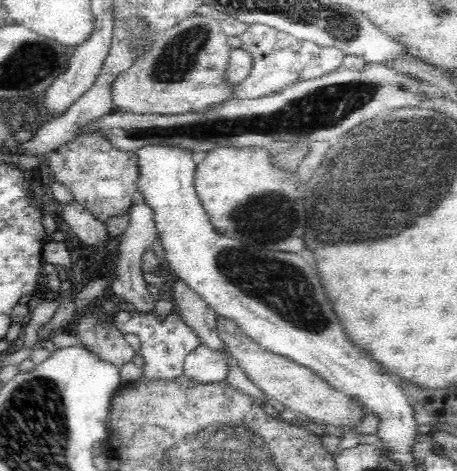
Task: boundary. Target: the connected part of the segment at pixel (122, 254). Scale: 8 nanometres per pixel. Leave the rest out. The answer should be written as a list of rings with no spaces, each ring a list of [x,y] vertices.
[[[144,203],[132,204],[130,208],[131,219],[125,231],[121,234],[121,243],[119,244],[119,257],[117,262],[116,279],[110,285],[108,293],[113,296],[116,303],[130,303],[132,309],[141,316],[154,316],[154,303],[156,302],[151,292],[146,288],[146,283],[142,277],[141,265],[142,256],[149,248],[150,244],[156,241],[156,231],[152,223],[150,209]]]

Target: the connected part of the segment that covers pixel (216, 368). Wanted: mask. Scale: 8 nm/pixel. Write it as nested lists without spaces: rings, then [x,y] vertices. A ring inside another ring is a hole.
[[[200,343],[183,360],[183,373],[200,383],[224,381],[227,366],[220,354]]]

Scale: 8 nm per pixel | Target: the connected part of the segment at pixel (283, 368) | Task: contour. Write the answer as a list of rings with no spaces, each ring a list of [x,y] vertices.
[[[216,314],[215,326],[219,338],[229,347],[230,353],[238,361],[239,368],[245,373],[247,380],[258,386],[272,400],[282,402],[288,410],[297,415],[306,414],[314,423],[342,424],[344,427],[356,426],[365,416],[358,402],[335,390],[306,366],[294,362],[291,358],[262,349],[254,340],[243,334],[234,322]]]

